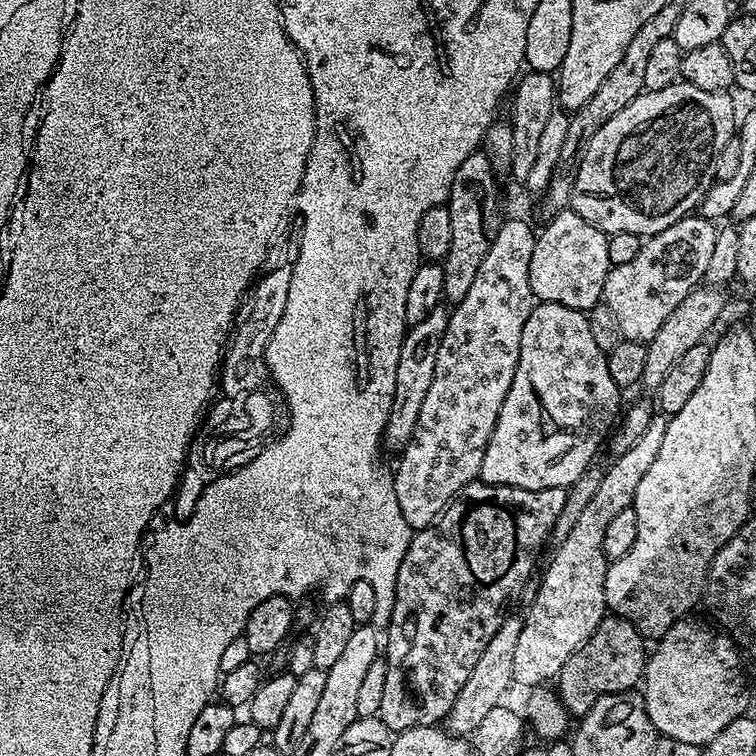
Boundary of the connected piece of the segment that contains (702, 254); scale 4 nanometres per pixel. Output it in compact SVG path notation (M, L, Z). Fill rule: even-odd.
M699 214L683 216L674 222L674 226L666 226L666 230L647 237L633 260L608 269L602 300L614 313L623 339L646 342L658 334L674 306L678 306L678 302L682 302L682 298L689 296L703 281L710 254L714 254L717 231L713 221Z

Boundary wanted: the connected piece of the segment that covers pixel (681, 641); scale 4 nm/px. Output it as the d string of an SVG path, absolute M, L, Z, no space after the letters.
M692 619L680 620L655 641L656 649L653 652L651 649L644 666L642 695L646 714L650 714L650 722L660 736L669 736L678 742L703 746L718 738L718 734L722 734L722 730L726 730L730 722L749 711L748 684L744 681L745 665L742 663L742 653L733 644L732 639L723 631L715 627L707 628L706 625Z

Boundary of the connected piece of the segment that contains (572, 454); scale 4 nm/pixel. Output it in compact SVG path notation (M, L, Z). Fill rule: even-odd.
M537 303L536 307L532 309L530 318L526 318L526 326L522 326L522 346L518 350L518 366L514 370L514 382L510 382L506 402L502 402L502 410L498 414L498 422L494 426L494 434L490 434L490 442L486 446L486 454L482 458L479 479L485 484L505 484L535 492L543 488L571 488L574 482L578 482L578 478L582 478L582 474L587 468L593 467L595 460L592 459L595 458L600 443L603 445L606 437L613 431L622 412L620 396L622 396L622 390L616 385L614 378L610 378L608 357L598 346L598 342L594 342L587 315L570 306Z

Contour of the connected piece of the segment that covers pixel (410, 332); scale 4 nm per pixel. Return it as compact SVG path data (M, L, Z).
M438 306L422 322L411 325L405 331L404 340L396 350L396 369L394 370L394 398L388 401L388 417L382 425L382 444L393 454L403 452L414 434L418 422L418 413L422 402L430 391L430 382L434 382L434 361L438 358L438 346L442 346L442 334L446 334L449 309Z

